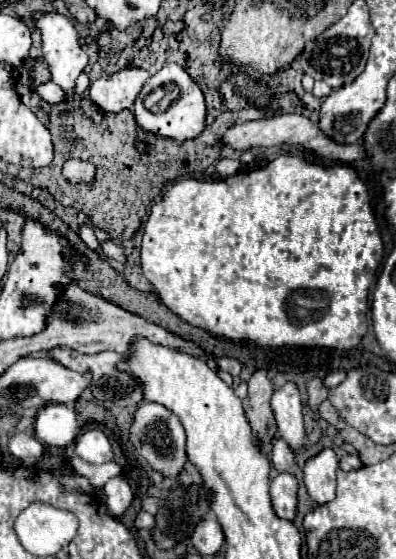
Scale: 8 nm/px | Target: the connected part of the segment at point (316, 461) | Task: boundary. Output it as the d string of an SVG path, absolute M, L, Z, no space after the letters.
M324 449L306 461L304 483L316 505L324 505L336 497L336 469L338 459L332 449Z

